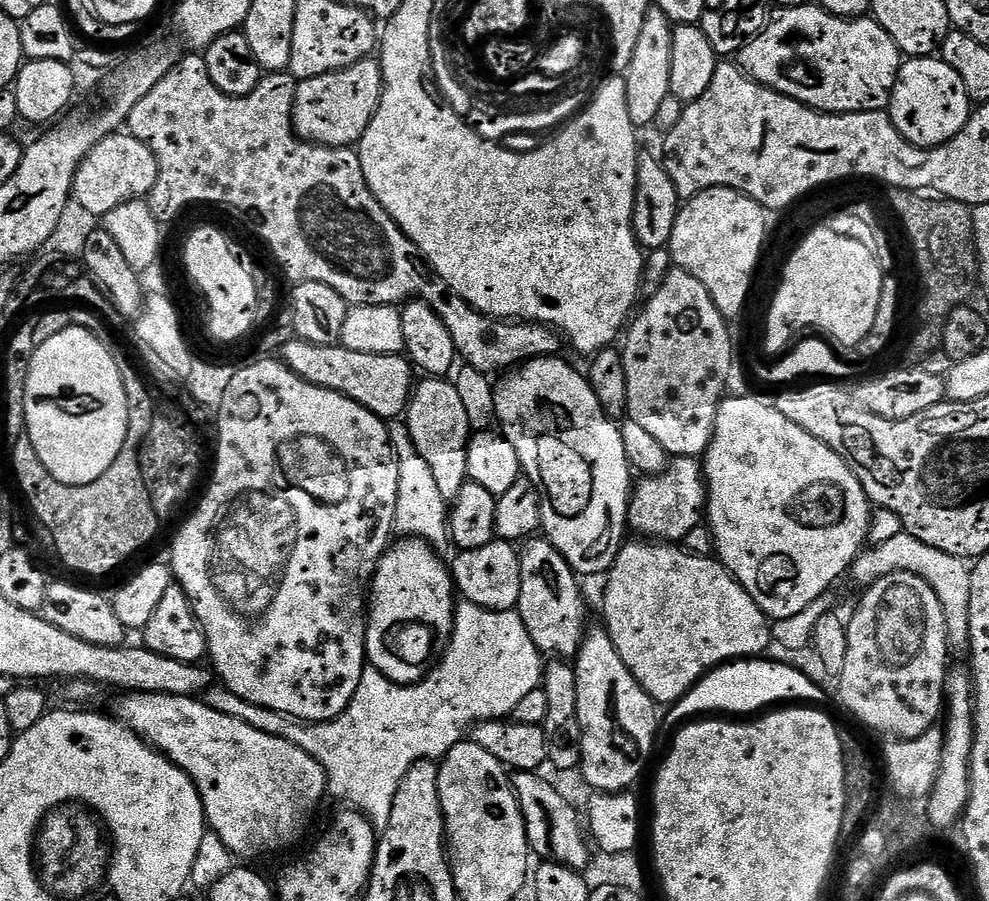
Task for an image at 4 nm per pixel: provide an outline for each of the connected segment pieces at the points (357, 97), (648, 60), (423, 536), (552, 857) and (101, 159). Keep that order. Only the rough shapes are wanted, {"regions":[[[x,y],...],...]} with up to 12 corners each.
{"regions":[[[379,59],[296,85],[292,129],[359,145],[380,105]],[[649,8],[630,66],[626,106],[655,125],[670,95],[674,25]],[[391,425],[398,458],[395,531],[450,548],[449,501],[407,427]],[[536,772],[512,788],[531,851],[584,870],[588,844],[572,804]],[[130,134],[90,150],[72,195],[102,218],[144,200],[156,153]]]}

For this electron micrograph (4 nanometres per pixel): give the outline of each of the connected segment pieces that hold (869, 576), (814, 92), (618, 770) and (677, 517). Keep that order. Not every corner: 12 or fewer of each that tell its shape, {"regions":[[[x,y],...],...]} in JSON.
{"regions":[[[909,532],[865,547],[850,569],[863,586],[909,572],[938,594],[948,643],[970,626],[969,561]],[[781,8],[744,41],[756,83],[882,112],[900,48],[874,18]],[[608,629],[574,657],[579,771],[597,793],[644,772],[654,702]],[[677,456],[644,476],[628,503],[631,531],[682,542],[705,523],[701,461]]]}

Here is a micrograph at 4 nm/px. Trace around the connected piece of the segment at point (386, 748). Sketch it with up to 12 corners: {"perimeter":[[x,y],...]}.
{"perimeter":[[464,602],[423,680],[365,667],[333,720],[214,706],[324,767],[377,829],[419,760],[541,687],[519,611]]}

